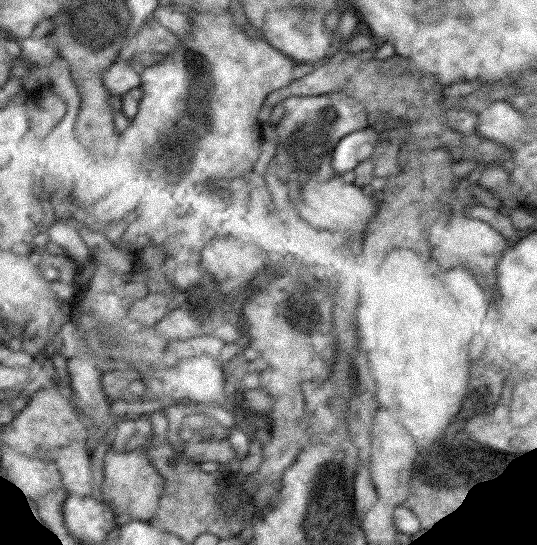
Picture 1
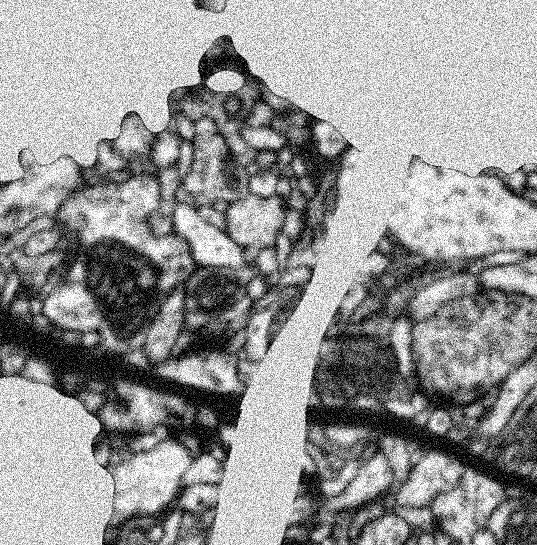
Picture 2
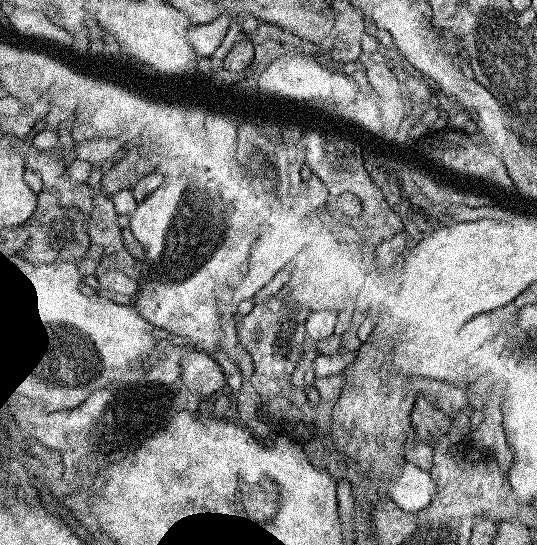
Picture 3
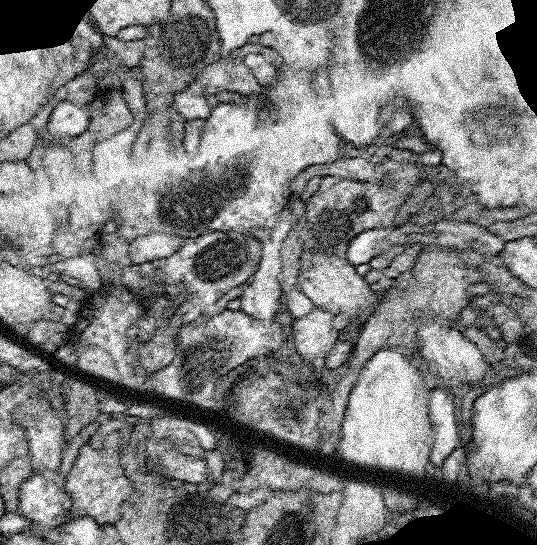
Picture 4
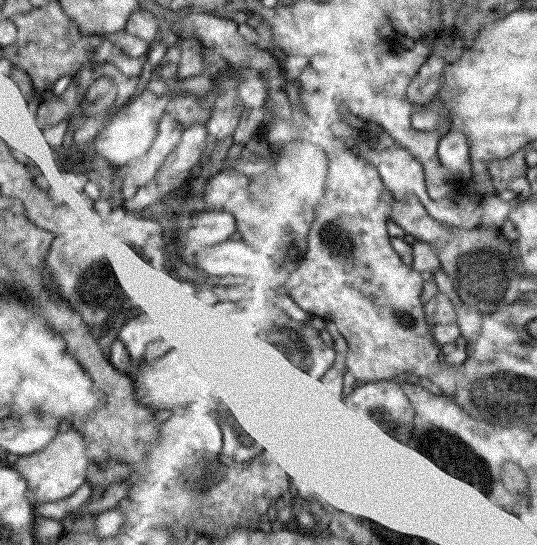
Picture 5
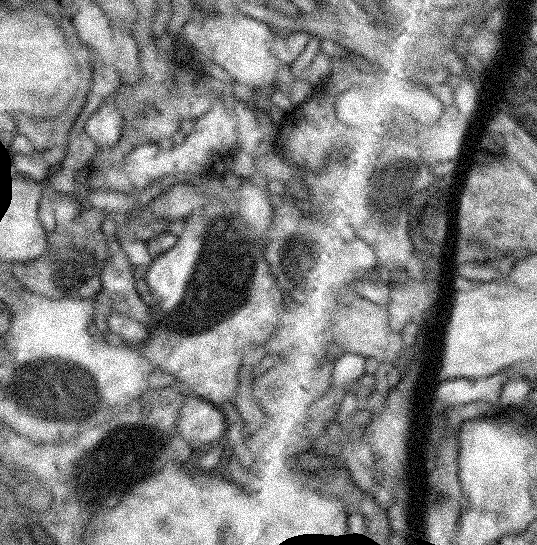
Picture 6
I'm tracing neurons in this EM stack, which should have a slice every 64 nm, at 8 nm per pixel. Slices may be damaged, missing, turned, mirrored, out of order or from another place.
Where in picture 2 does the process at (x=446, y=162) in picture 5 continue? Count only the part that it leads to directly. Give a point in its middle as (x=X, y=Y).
(x=37, y=376)

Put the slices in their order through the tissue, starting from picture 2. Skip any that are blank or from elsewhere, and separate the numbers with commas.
2, 3, 6, 4, 1, 5

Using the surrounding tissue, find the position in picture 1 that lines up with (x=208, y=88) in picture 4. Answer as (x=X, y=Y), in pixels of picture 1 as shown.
(x=132, y=57)

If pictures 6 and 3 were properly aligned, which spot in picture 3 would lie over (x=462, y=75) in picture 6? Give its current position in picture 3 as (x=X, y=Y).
(x=371, y=48)

